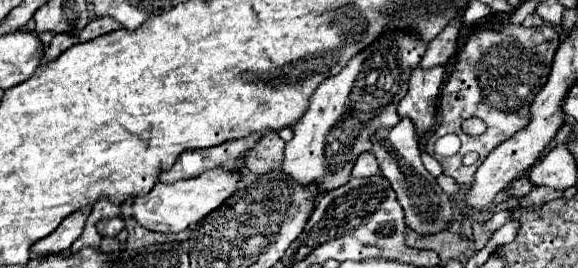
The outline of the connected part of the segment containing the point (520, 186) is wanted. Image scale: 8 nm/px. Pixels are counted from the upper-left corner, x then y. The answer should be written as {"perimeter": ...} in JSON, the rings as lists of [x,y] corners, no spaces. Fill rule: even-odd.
{"perimeter":[[[522,176],[511,185],[511,191],[509,191],[509,193],[511,193],[513,197],[517,197],[517,199],[519,199],[519,197],[527,195],[531,189],[533,189],[533,185],[529,183],[529,177]]]}

